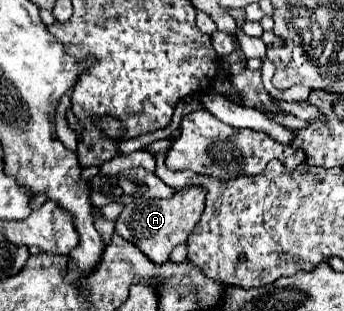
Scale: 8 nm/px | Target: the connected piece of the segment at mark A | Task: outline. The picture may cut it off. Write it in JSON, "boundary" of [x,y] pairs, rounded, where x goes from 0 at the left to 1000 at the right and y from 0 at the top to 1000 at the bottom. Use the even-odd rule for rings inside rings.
{"boundary":[[[578,601],[526,608],[497,640],[387,646],[363,659],[358,685],[334,704],[334,749],[363,775],[381,775],[433,839],[445,839],[451,852],[474,852],[491,833],[503,794],[538,781],[561,730],[578,717],[596,666],[590,653],[596,653],[596,614]]]}

